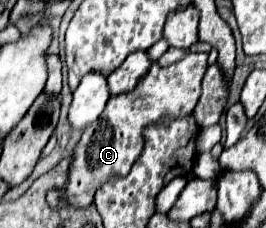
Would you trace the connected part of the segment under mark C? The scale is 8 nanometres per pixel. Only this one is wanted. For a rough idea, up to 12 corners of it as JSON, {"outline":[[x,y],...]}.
{"outline":[[207,54],[157,64],[85,128],[65,200],[75,208],[143,150],[141,130],[191,114]]}

